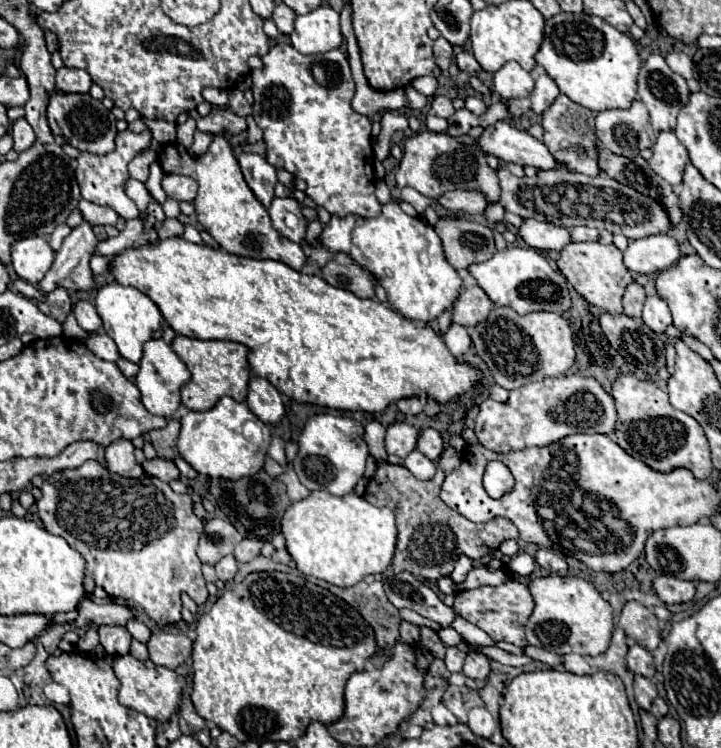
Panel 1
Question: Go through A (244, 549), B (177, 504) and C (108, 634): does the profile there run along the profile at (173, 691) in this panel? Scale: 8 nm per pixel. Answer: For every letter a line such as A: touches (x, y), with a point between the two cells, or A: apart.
A: apart
B: apart
C: touches (120, 655)

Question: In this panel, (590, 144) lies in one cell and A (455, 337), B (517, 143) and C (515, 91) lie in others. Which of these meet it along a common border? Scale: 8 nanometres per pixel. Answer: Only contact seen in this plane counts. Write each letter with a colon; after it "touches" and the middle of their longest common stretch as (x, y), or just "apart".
A: apart
B: touches (550, 152)
C: apart

